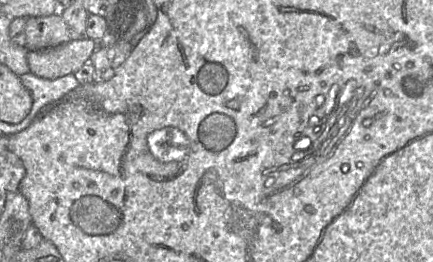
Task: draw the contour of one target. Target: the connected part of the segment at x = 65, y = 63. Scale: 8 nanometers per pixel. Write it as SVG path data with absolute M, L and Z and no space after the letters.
M82 37L53 48L29 51L27 62L30 72L49 80L74 74L90 61L97 46L97 41Z

